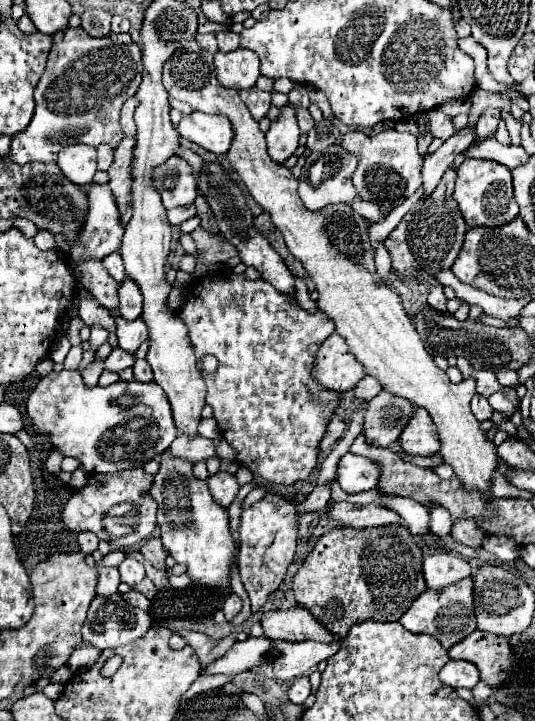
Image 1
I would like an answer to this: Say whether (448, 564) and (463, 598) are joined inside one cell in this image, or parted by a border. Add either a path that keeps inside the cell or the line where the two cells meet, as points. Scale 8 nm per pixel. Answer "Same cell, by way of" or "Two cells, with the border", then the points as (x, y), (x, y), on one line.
Two cells, with the border (428, 589), (443, 591), (445, 588), (451, 587), (453, 584), (459, 583), (461, 580), (474, 574)

